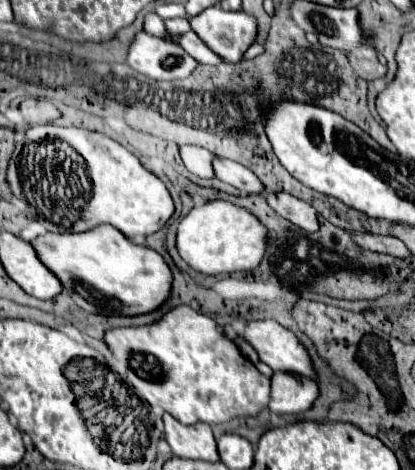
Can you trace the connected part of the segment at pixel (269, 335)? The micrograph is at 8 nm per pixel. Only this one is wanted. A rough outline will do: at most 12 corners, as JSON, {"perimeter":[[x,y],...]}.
{"perimeter":[[248,321],[242,337],[268,367],[314,377],[292,331]]}

